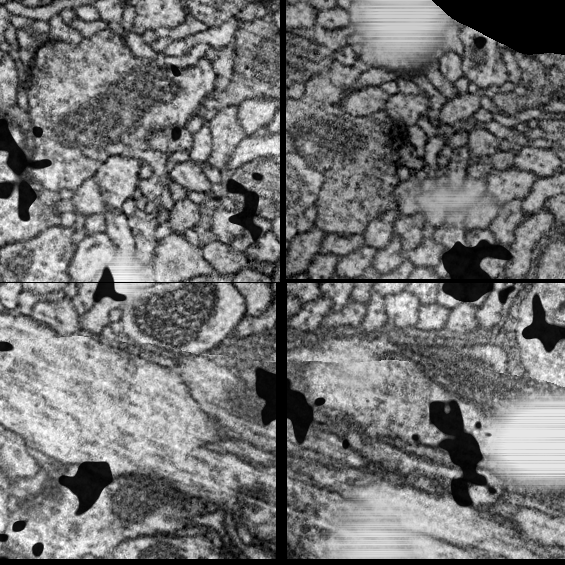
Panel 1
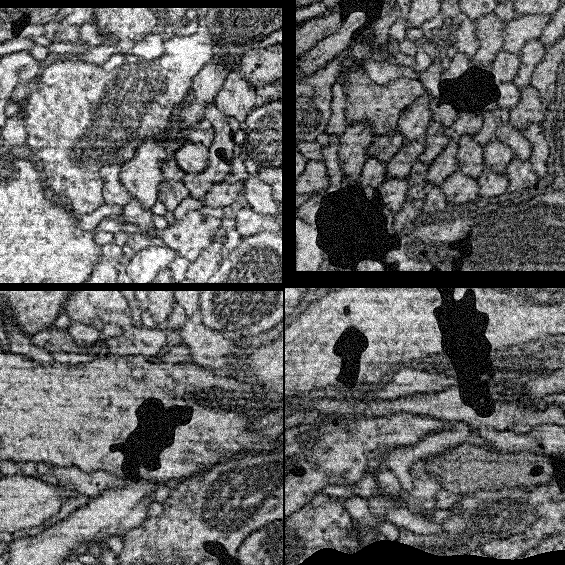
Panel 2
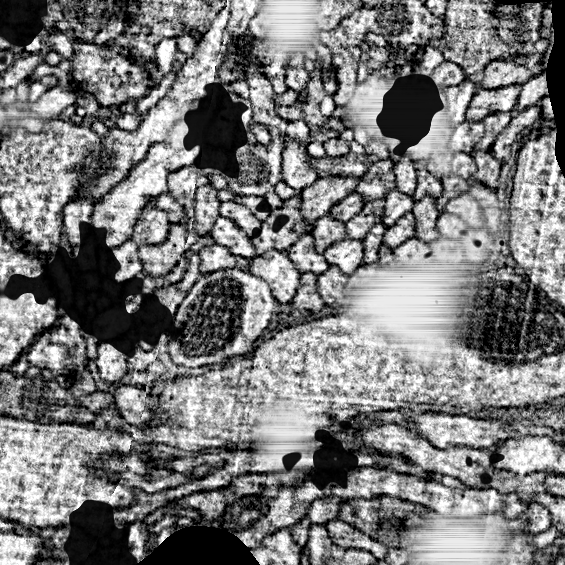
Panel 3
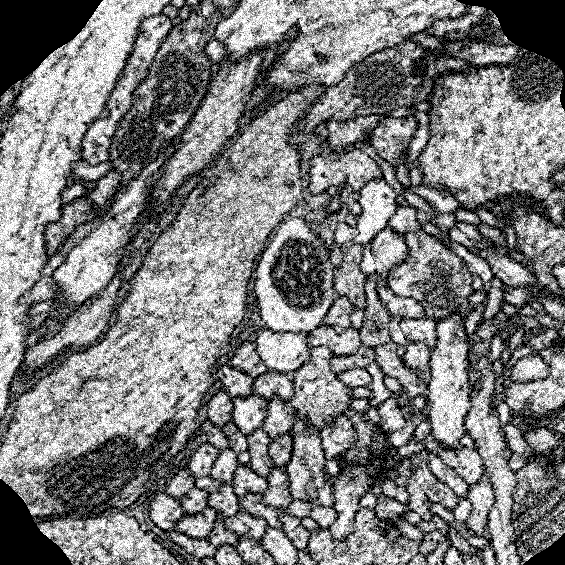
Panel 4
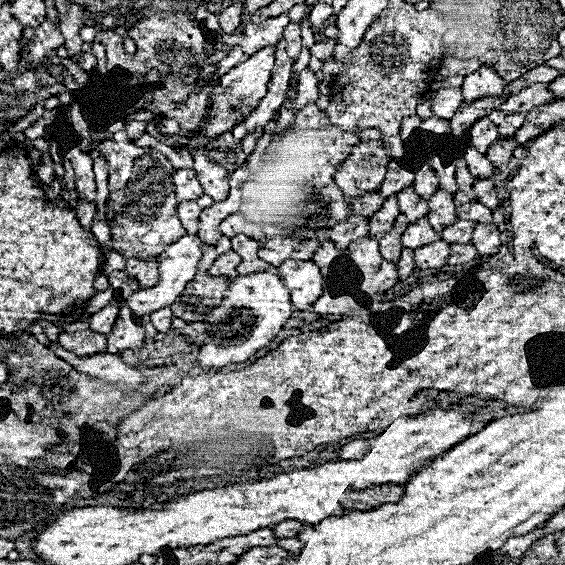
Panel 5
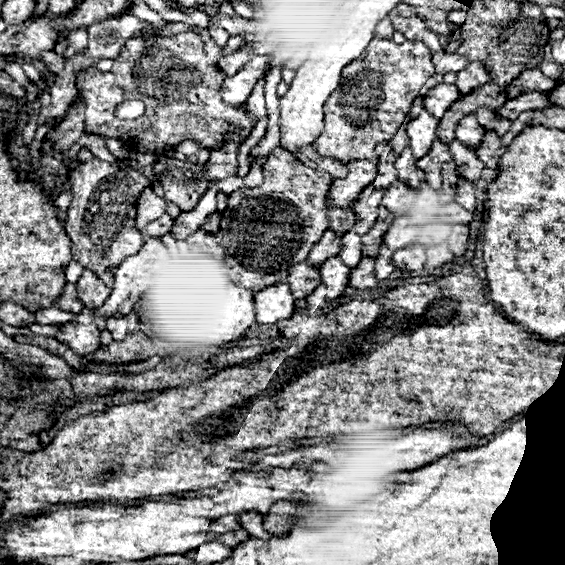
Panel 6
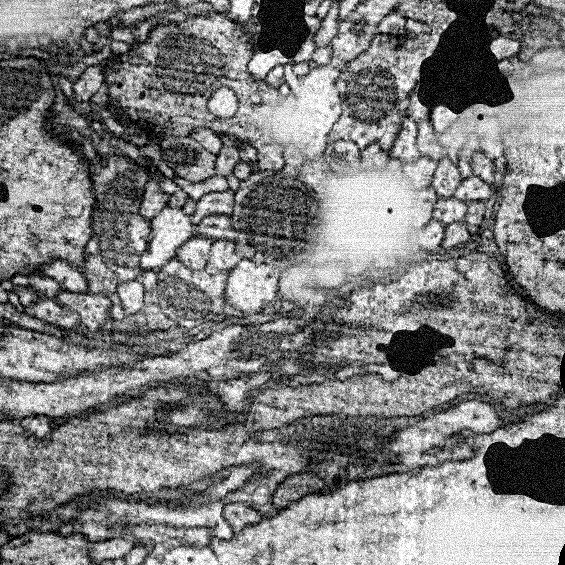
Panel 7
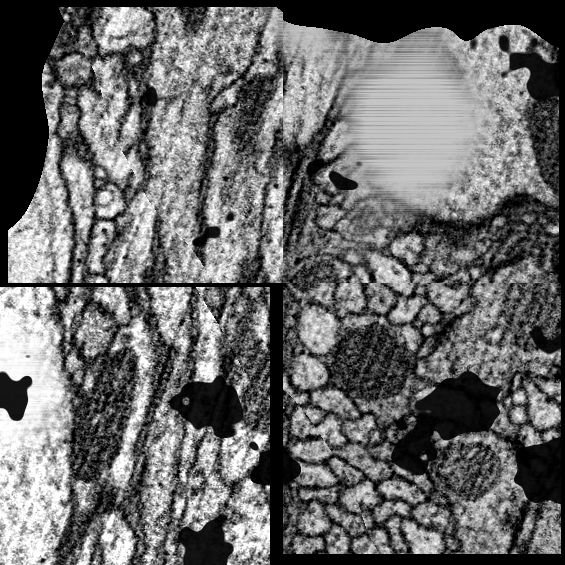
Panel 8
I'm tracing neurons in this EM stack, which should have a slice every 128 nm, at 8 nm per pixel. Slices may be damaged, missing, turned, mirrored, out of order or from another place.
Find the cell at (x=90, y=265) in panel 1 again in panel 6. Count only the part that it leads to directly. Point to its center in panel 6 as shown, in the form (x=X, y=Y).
(x=140, y=274)

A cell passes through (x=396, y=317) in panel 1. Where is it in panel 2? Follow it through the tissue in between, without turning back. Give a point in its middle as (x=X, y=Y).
(x=460, y=190)

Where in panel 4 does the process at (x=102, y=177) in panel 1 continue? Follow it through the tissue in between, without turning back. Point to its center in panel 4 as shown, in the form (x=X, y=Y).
(x=449, y=388)

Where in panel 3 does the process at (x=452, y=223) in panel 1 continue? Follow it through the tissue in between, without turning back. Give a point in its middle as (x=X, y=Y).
(x=439, y=164)

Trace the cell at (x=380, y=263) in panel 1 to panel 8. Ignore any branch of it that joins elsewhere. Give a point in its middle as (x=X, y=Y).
(x=363, y=495)

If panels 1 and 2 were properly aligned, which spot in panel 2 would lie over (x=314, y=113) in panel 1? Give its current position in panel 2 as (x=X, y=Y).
(x=304, y=45)

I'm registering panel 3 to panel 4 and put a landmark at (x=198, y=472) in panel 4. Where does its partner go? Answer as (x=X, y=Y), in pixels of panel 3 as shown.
(x=428, y=239)

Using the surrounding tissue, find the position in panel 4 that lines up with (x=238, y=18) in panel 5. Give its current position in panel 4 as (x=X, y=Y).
(x=500, y=478)

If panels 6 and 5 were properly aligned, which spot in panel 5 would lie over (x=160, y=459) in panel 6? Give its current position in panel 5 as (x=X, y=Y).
(x=210, y=442)

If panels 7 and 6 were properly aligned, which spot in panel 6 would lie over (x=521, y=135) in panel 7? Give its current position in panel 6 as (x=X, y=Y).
(x=504, y=152)

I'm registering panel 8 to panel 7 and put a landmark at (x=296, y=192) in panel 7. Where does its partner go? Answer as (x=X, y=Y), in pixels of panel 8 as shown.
(x=393, y=382)

